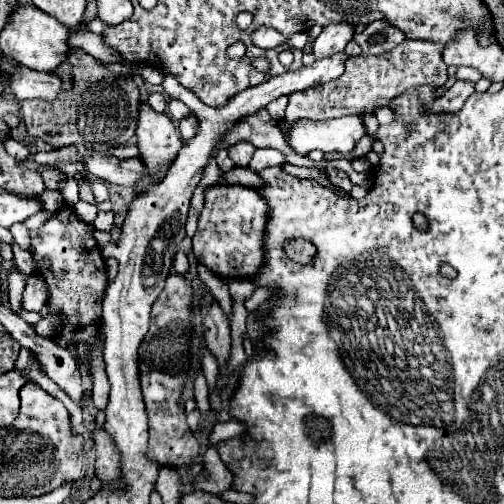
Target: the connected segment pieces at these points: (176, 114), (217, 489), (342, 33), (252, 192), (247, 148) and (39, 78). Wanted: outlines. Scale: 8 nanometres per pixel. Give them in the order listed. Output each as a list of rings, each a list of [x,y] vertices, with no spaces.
[[[170,98],[170,102],[168,102],[168,114],[174,118],[174,120],[180,120],[182,116],[188,116],[188,114],[192,114],[188,108],[186,108],[186,104],[182,104],[180,100],[172,100]]]
[[[210,444],[204,454],[204,466],[208,474],[204,478],[196,478],[196,488],[206,490],[210,494],[222,494],[226,490],[232,490],[234,486],[234,474],[226,468],[226,464],[220,460],[216,444]]]
[[[330,24],[312,42],[312,54],[316,56],[316,60],[322,60],[338,52],[344,52],[348,40],[352,40],[352,34],[354,30],[350,24]]]
[[[206,186],[204,188],[204,210],[200,214],[198,232],[194,234],[194,256],[214,276],[254,280],[258,270],[264,266],[264,236],[270,218],[270,206],[256,188],[250,186]]]
[[[238,142],[238,144],[234,144],[230,148],[230,156],[232,156],[234,164],[240,167],[248,166],[248,162],[254,156],[254,152],[256,152],[256,146],[250,144],[250,142]]]
[[[2,62],[2,68],[12,76],[10,90],[16,94],[18,100],[46,100],[54,102],[62,90],[62,80],[54,74],[36,72],[30,68],[14,68],[8,62]]]

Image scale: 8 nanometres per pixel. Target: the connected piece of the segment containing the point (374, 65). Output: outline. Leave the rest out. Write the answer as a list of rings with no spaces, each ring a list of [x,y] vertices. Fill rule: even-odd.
[[[404,40],[394,50],[382,54],[382,56],[350,56],[346,60],[346,70],[340,78],[334,82],[312,86],[302,92],[290,94],[290,102],[286,108],[286,118],[280,122],[280,130],[284,138],[288,138],[288,124],[310,118],[310,120],[330,120],[330,118],[342,118],[342,116],[372,116],[376,108],[388,106],[396,96],[408,92],[410,88],[422,86],[422,84],[444,84],[448,80],[446,76],[446,64],[442,60],[442,46],[430,44],[430,42],[418,42],[418,40]]]

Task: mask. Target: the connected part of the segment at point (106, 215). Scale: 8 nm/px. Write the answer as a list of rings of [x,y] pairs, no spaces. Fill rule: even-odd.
[[[100,212],[98,218],[94,220],[94,228],[110,232],[112,230],[112,212]]]

